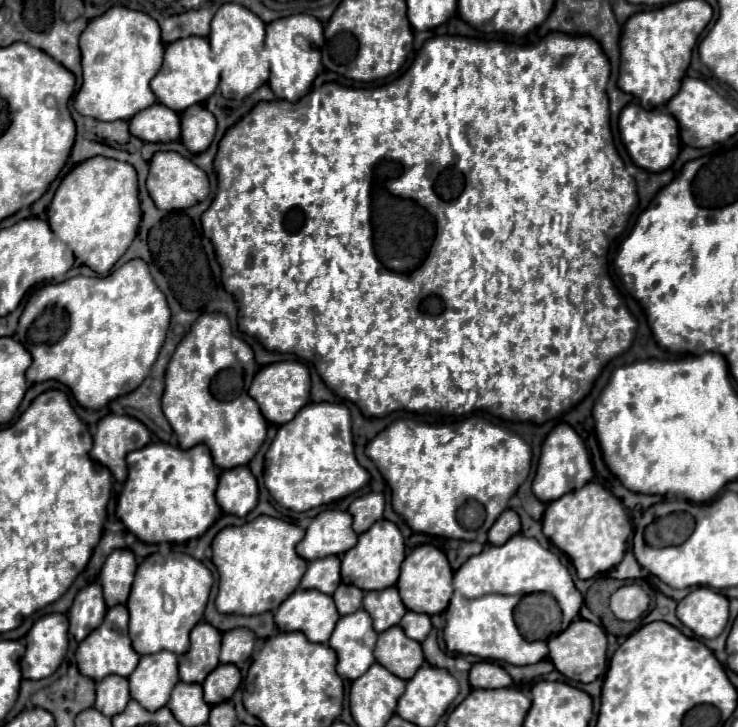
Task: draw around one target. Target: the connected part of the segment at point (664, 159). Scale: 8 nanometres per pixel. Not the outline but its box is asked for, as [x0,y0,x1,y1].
[620,103,680,173]

